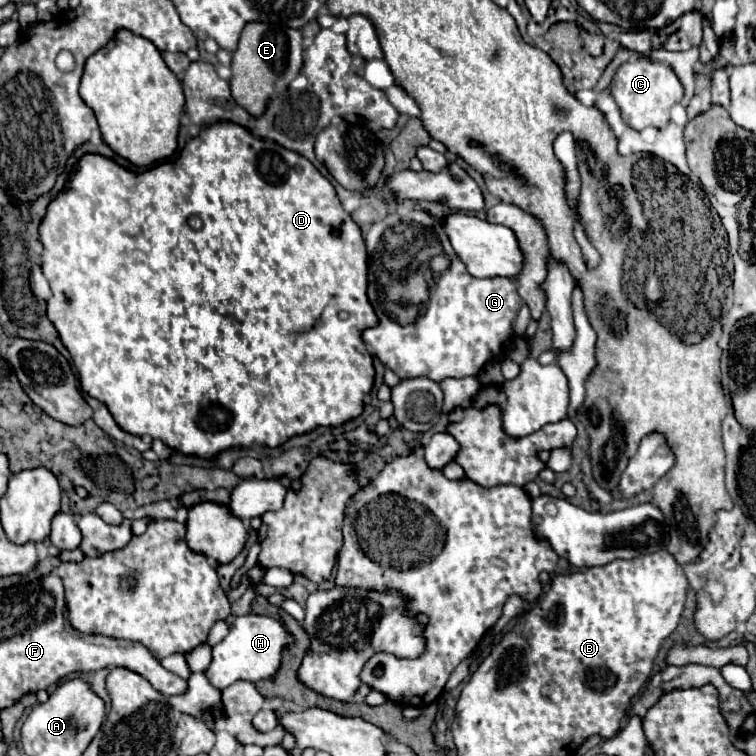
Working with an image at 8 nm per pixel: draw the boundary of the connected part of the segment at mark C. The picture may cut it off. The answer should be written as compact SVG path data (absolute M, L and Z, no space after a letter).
M644 57L620 65L620 69L612 79L610 91L620 109L622 121L636 131L642 131L644 127L668 125L672 105L680 103L684 97L684 89L676 73L666 63L650 63Z

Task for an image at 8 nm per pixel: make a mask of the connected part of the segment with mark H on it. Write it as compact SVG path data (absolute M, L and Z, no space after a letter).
M256 613L236 617L236 621L230 625L230 633L212 647L212 661L204 671L204 675L220 691L236 681L256 683L260 679L270 679L280 667L282 649L290 645L290 641L292 635L272 617L264 617Z

